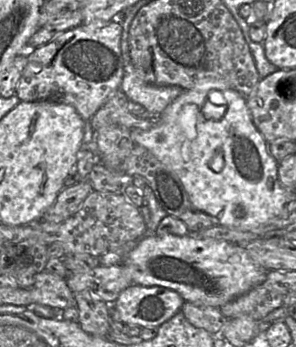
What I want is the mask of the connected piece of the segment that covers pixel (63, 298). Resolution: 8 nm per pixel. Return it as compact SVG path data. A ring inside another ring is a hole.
M47 271L36 274L31 289L35 303L62 310L77 307L73 292L67 286L65 279L55 274Z

